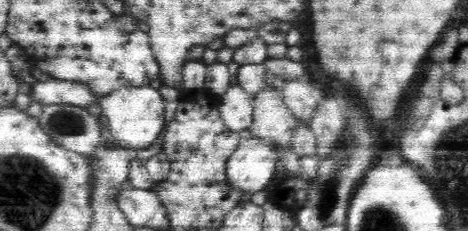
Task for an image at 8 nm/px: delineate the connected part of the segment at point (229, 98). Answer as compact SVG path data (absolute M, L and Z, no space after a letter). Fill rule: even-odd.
M240 85L231 86L223 95L219 96L217 106L228 129L240 133L252 126L252 99L253 96Z

